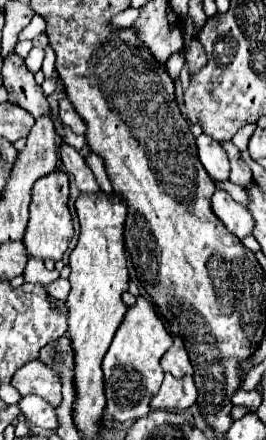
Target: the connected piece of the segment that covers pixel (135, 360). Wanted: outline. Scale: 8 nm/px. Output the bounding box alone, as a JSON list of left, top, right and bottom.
[104,296,172,422]

